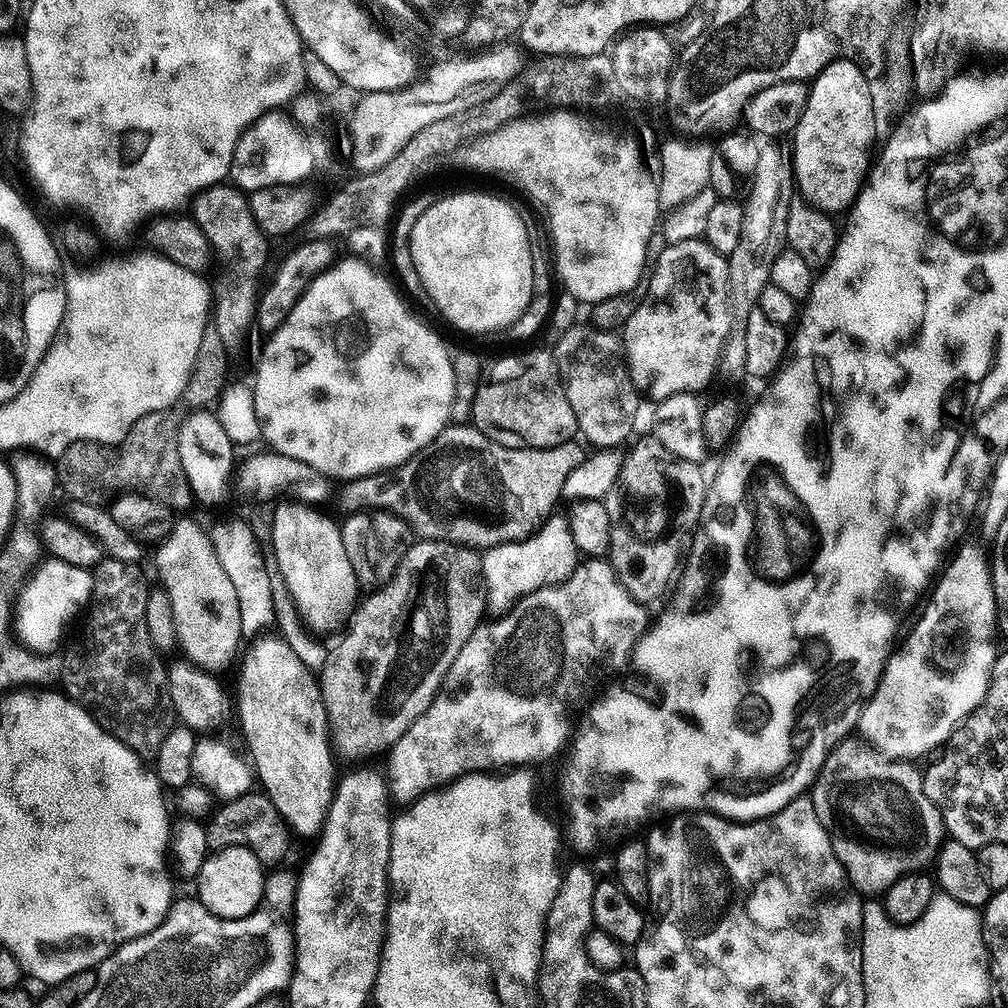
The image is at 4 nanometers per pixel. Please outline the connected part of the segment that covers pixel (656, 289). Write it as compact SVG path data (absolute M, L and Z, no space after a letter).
M703 239L691 240L686 243L668 244L665 247L665 252L661 254L656 260L656 265L651 265L650 275L648 280L648 293L645 294L644 300L642 299L637 303L634 314L630 314L630 322L626 322L626 326L622 330L622 347L624 355L628 362L628 373L634 382L636 391L648 396L655 402L662 402L671 396L687 396L689 394L697 394L712 379L716 376L716 367L719 366L720 360L722 364L722 357L724 356L724 345L728 342L728 335L731 334L734 327L734 317L732 315L732 307L728 301L728 291L730 290L730 278L728 277L728 262L725 257L719 256L708 243Z

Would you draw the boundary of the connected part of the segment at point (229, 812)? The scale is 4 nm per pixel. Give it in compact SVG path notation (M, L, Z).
M260 790L223 801L206 824L206 842L209 849L242 846L256 855L265 866L278 863L287 854L288 836L290 837L290 830L278 814L274 802L270 802L270 798Z

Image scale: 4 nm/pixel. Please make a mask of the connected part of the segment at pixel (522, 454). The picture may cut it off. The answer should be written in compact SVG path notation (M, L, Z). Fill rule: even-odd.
M449 423L434 442L411 456L405 464L388 472L375 472L347 481L348 494L344 504L349 513L371 510L394 514L407 522L417 537L425 540L445 540L451 544L465 544L467 548L487 550L506 542L526 539L553 515L555 508L552 507L562 500L560 491L563 483L586 457L585 445L576 443L553 448L503 448L471 423Z

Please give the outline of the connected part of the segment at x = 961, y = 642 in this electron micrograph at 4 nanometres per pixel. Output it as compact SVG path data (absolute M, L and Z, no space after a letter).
M963 544L935 577L916 625L884 663L878 686L860 712L859 735L894 760L912 762L915 756L943 749L956 727L983 702L988 689L998 655L992 645L998 640L992 570L985 549Z

